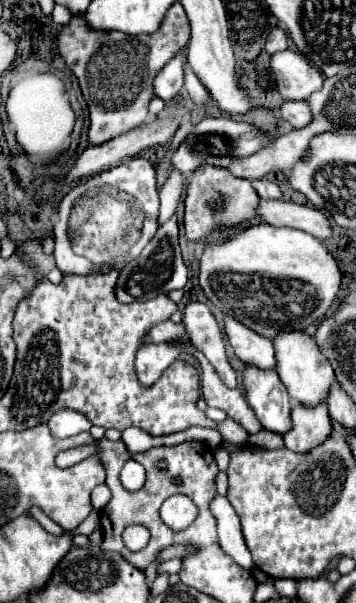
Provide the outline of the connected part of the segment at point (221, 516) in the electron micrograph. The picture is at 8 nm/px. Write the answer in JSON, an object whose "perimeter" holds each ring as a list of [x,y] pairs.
{"perimeter":[[[216,495],[208,507],[212,509],[212,515],[218,521],[218,543],[220,543],[220,547],[238,565],[242,565],[244,569],[252,569],[254,563],[252,563],[252,557],[250,557],[248,547],[244,543],[238,515],[232,509],[232,505],[228,503],[228,499],[224,495]]]}

